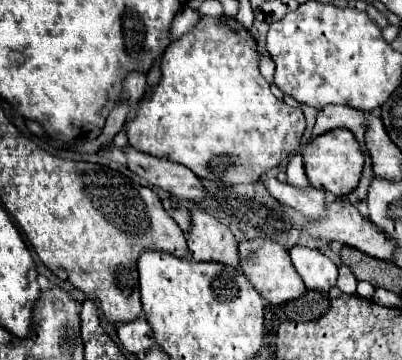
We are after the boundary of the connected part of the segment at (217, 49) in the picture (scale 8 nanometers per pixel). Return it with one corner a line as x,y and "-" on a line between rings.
202,16
190,32
174,40
164,52
160,84
150,98
140,102
136,118
128,124
128,144
144,154
178,162
190,168
198,178
224,184
256,182
262,174
280,166
288,154
300,146
306,128
302,110
290,108
270,92
270,84
258,70
258,58
256,40
238,20
228,16

